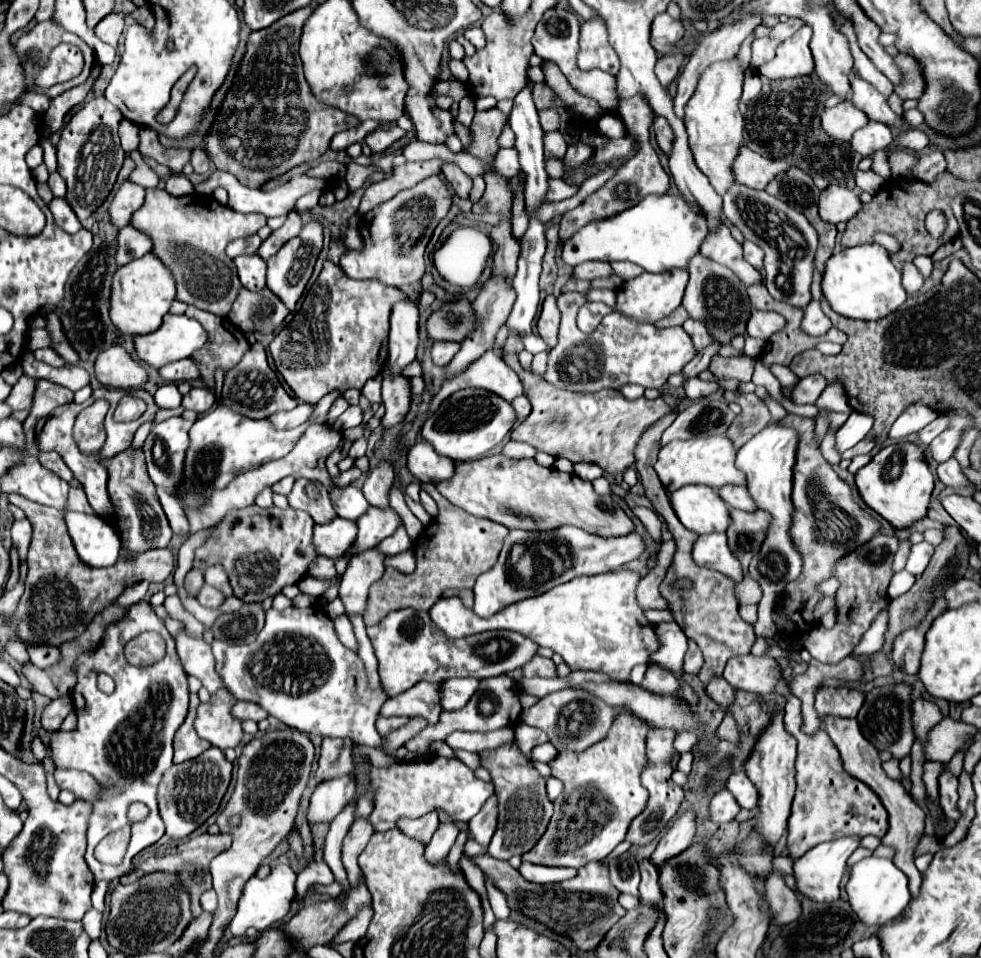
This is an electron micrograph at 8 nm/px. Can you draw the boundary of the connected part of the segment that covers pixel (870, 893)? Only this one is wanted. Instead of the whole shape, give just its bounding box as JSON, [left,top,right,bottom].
[847,856,911,926]

